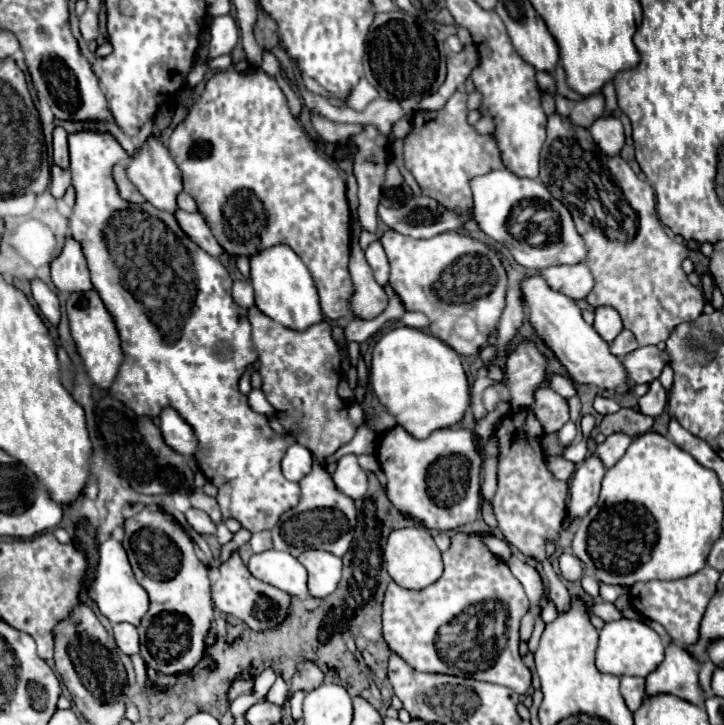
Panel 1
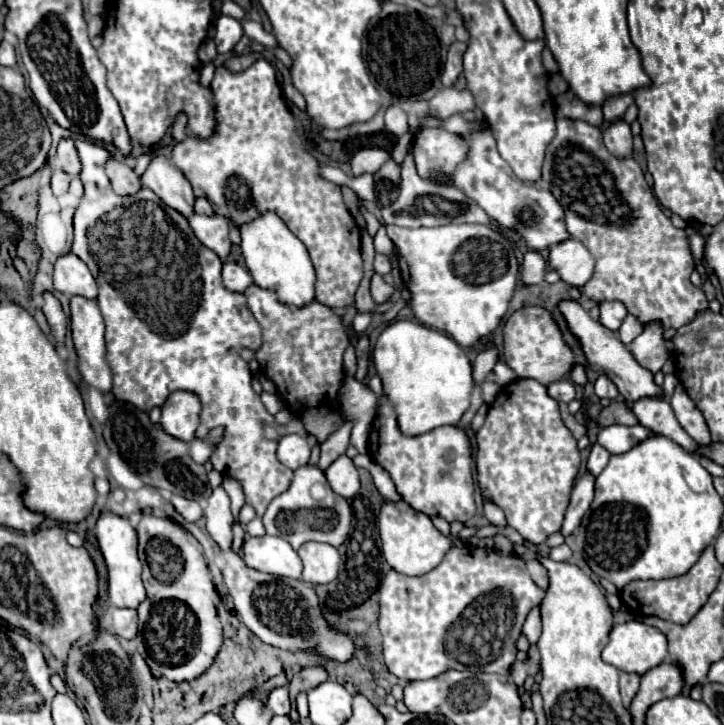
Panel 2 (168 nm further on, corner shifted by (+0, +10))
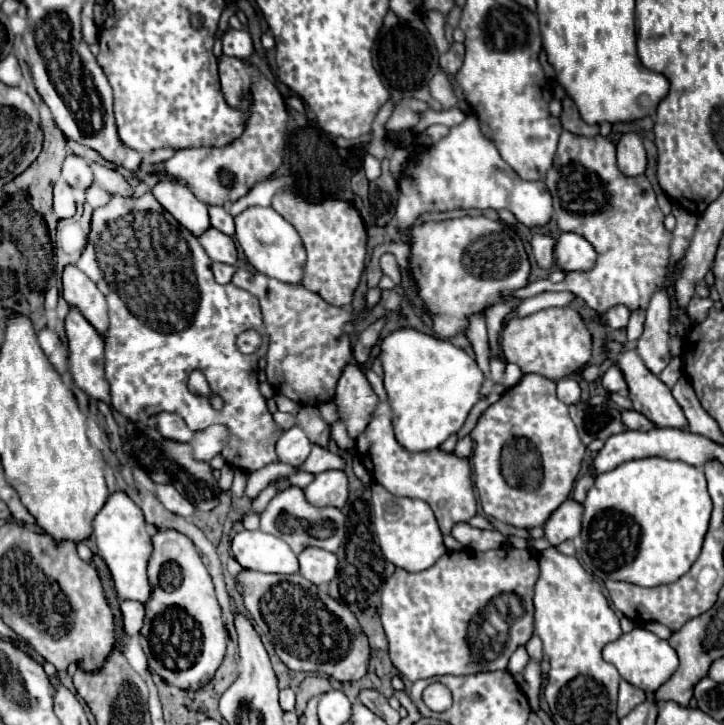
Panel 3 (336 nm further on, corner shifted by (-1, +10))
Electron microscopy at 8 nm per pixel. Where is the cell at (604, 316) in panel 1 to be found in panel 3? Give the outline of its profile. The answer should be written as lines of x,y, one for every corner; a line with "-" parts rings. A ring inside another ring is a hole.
613,306
607,312
607,324
611,328
625,328
629,322
629,310
625,306

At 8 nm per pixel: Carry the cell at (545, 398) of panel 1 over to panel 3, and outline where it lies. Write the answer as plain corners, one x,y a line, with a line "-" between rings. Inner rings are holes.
563,378
557,382
557,398
565,404
577,404
581,398
581,388
577,380
573,378

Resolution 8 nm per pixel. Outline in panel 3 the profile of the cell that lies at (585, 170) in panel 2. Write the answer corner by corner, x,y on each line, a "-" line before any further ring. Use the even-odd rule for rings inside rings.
563,132
553,166
547,172
545,184
553,196
555,220
557,220
559,230
575,232
575,234
587,238
593,244
593,248
597,250
599,260
591,270
569,274
559,284
553,284
551,280
537,280
537,282
527,284
521,290
515,290
511,296
525,300
525,298
537,296
547,290
555,290
555,292
569,290
569,292
577,294
579,298
583,298
585,304
599,314
605,314
609,308
613,308
617,304
623,304
629,310
647,308
653,292
657,292
665,284
665,272
669,266
669,244
671,244
671,232
665,230
665,226
663,226
665,216
657,206
657,198
655,198
653,186
649,184
649,180
643,176
627,178
619,172
617,162
615,162
615,146
611,140
607,140
603,136
585,138
585,136
575,136
571,132

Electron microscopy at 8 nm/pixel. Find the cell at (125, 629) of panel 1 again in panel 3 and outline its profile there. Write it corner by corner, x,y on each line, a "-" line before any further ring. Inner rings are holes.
123,600
121,602
121,612
123,612
123,628
129,636
137,634
143,626
145,620
145,606
141,602
129,602

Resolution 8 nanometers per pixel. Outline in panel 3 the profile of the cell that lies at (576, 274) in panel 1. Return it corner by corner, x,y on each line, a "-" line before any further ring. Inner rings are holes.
565,232
559,236
555,246
555,260
565,272
585,272
595,266
597,252
595,248
579,234

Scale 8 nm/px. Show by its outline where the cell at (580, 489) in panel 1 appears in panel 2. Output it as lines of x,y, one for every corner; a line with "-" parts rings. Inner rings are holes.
582,472
574,482
570,506
566,510
566,518
564,518
564,524
560,530
564,536
572,534
578,528
584,512
590,508
592,498
594,498
594,476
588,472

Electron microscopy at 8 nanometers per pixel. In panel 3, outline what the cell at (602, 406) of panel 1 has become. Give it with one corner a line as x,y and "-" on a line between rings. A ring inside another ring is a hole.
611,366
611,368
605,372
605,376
603,376
603,388
605,388
607,392
617,392
617,394
621,394
621,396
627,396
627,394
629,394
627,382
625,382
625,378
623,378
623,374
621,374
621,370
619,370
617,366

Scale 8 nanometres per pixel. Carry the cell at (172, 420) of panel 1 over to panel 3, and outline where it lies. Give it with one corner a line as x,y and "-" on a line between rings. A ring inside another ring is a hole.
161,412
157,418
157,430
163,438
175,440
175,442
189,442
193,438
193,432
185,426
185,420
171,412

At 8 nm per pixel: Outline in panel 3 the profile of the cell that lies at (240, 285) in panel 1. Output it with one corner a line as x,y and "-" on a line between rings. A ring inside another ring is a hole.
213,262
211,264
211,270
213,270
213,276
215,276
215,280
219,282
219,284
227,284
227,282
231,282
231,278
233,278
233,274
235,274
235,266
229,266
229,264
219,264
219,262

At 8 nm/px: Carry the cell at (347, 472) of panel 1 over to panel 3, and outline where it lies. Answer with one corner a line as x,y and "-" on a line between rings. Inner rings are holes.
327,470
315,474
313,482
303,488
305,498
313,506
335,506
343,508
349,494
347,476
341,470

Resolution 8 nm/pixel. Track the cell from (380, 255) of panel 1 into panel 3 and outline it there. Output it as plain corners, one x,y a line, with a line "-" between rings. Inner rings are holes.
383,254
381,256
381,270
383,274
387,274
395,284
401,282
401,270
399,270
399,264
395,260
393,254

